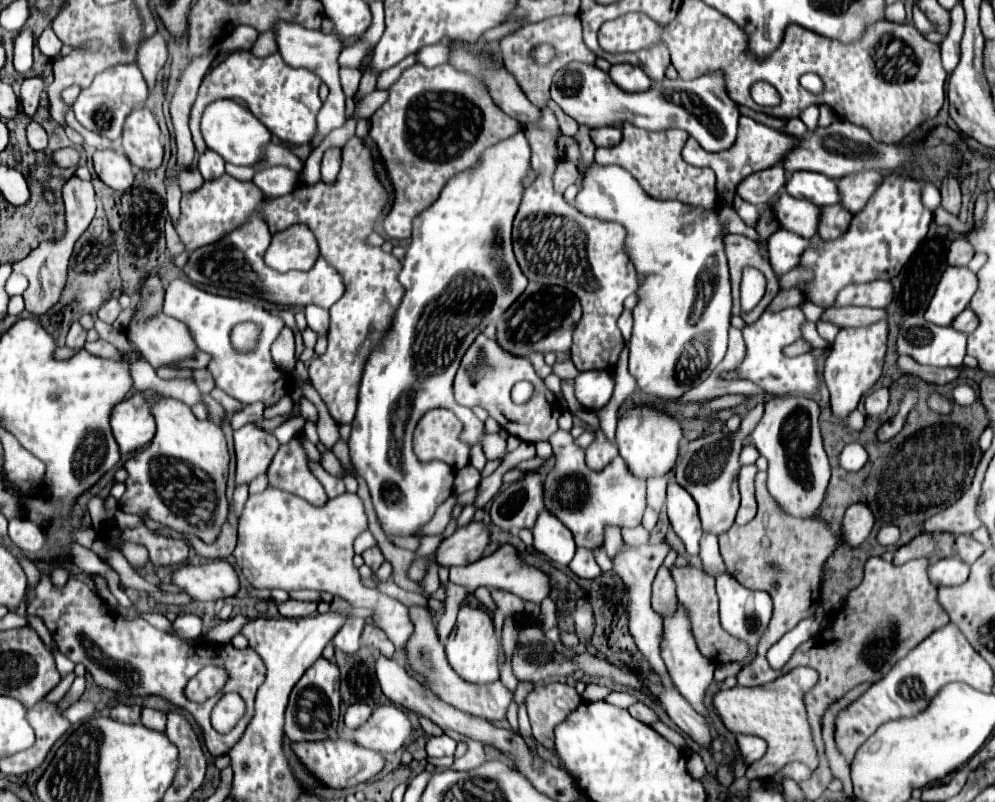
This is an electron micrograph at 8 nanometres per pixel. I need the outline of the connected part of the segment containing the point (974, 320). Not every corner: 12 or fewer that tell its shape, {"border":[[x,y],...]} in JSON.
{"border":[[970,307],[956,317],[952,327],[969,335],[978,327],[978,317]]}

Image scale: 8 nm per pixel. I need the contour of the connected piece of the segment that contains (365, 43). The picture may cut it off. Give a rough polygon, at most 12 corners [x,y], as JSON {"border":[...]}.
{"border":[[372,3],[372,25],[346,45],[340,65],[358,67],[384,35],[382,3]]}

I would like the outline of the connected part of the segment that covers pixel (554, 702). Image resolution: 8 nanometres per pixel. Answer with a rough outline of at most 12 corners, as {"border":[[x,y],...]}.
{"border":[[558,681],[526,699],[534,739],[554,753],[554,727],[582,697]]}

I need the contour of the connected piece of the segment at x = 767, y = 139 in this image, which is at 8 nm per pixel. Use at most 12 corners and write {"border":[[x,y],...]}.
{"border":[[740,116],[734,147],[704,151],[692,137],[686,163],[710,167],[724,205],[748,175],[772,167],[798,139]]}

